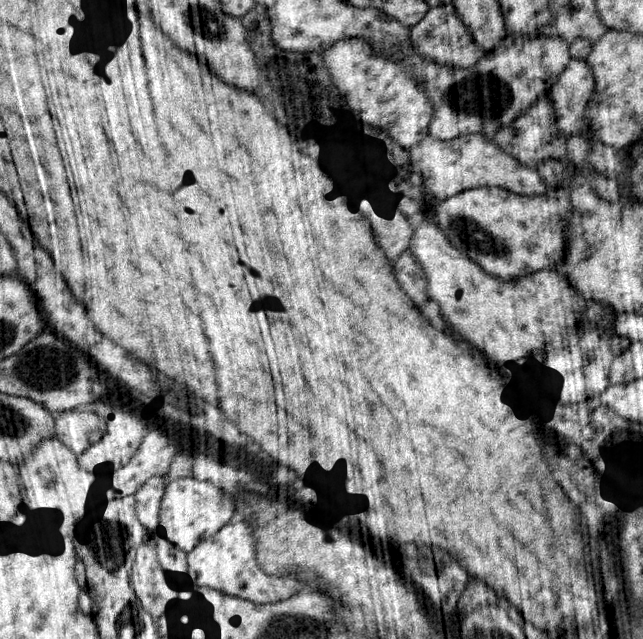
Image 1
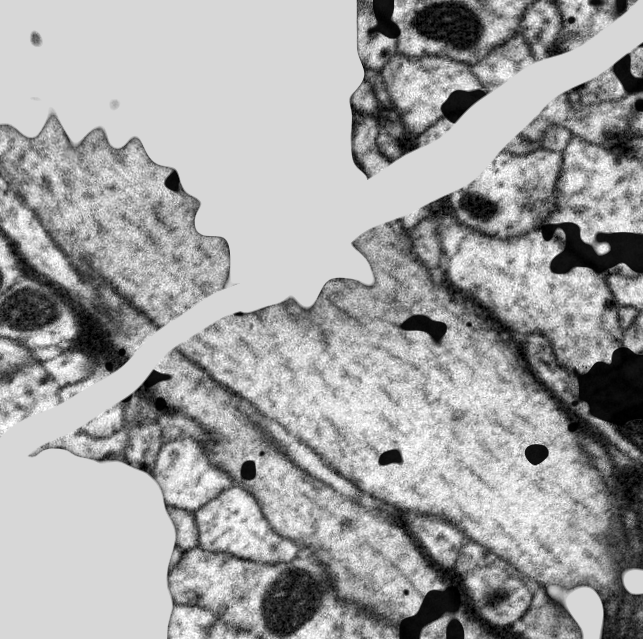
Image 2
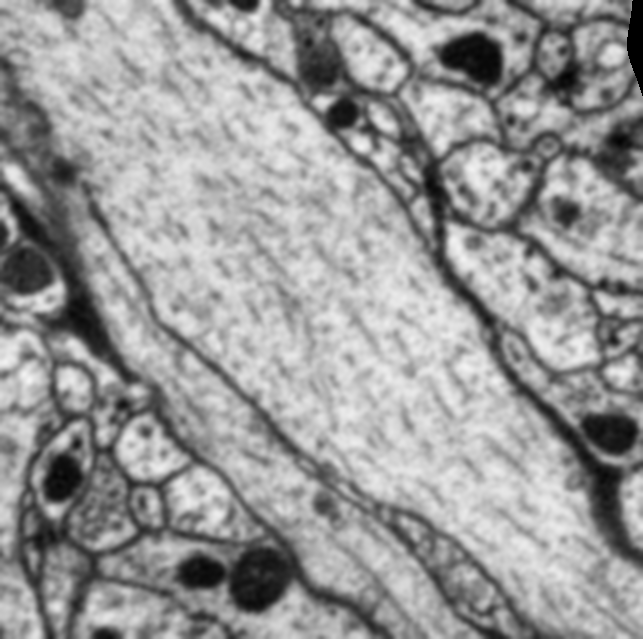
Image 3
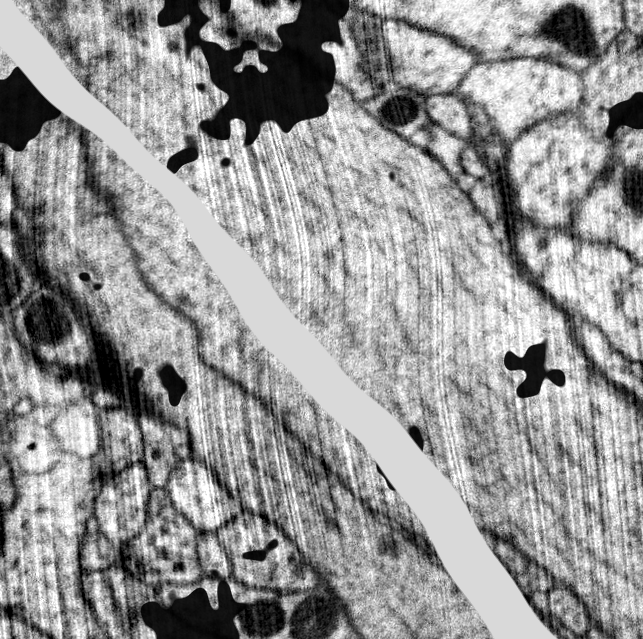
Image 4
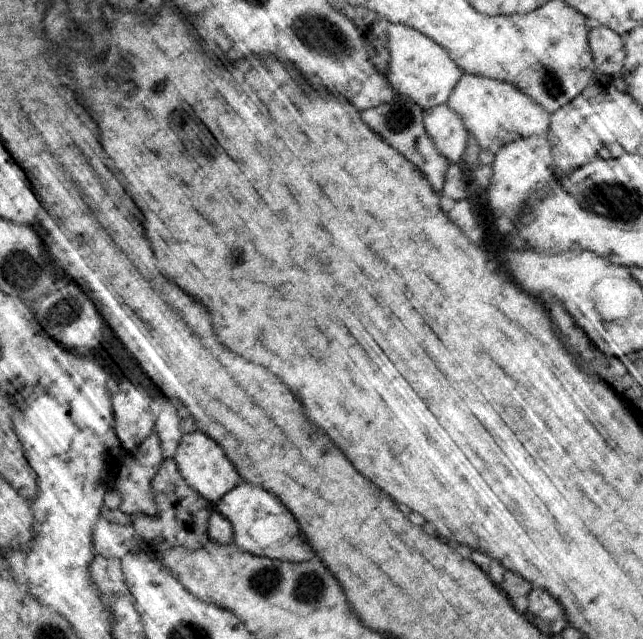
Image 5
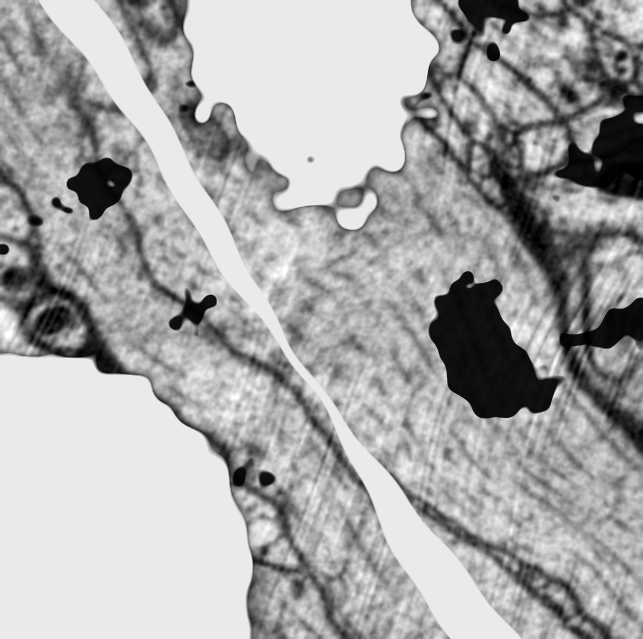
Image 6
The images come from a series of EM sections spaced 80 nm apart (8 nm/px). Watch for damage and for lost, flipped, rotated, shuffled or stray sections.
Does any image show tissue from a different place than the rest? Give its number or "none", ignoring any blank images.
none

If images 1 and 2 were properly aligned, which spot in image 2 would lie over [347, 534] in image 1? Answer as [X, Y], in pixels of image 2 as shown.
[349, 493]

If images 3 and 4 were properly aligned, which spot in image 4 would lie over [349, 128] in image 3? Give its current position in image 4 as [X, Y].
[406, 123]

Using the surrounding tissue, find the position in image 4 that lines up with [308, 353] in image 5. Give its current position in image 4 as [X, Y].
[325, 337]

